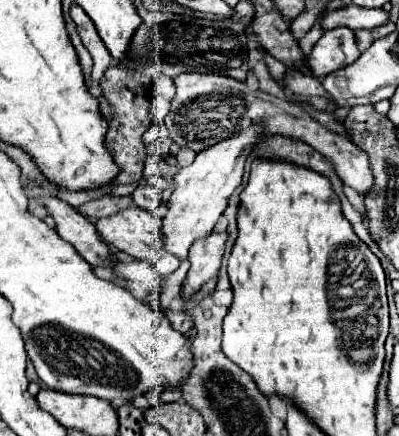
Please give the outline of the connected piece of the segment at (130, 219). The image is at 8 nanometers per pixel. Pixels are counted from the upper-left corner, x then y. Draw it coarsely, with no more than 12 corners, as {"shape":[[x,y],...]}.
{"shape":[[133,207],[97,219],[107,245],[147,259],[161,275],[179,267],[163,249],[161,219]]}

